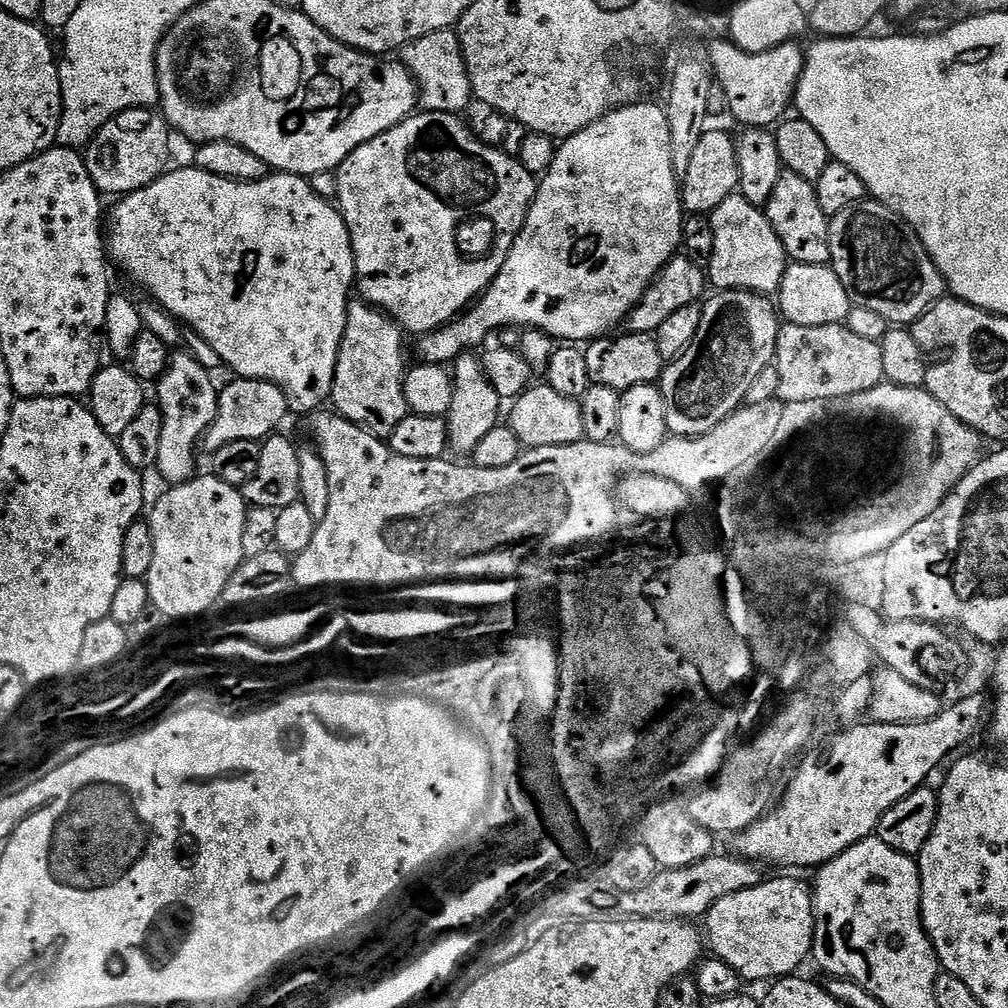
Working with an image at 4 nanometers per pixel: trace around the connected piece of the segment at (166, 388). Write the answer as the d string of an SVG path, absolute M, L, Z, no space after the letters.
M180 350L176 353L169 359L168 368L154 384L157 396L155 399L160 413L164 415L162 443L158 446L154 468L155 471L160 471L162 479L168 480L169 485L185 484L197 475L196 448L198 452L209 426L218 414L220 401L218 384L212 381L213 373L205 369L191 352Z

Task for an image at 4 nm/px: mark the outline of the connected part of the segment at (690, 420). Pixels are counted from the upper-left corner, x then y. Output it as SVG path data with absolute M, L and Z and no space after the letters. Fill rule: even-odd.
M717 291L715 295L709 304L703 305L702 322L698 322L694 342L690 342L687 350L665 367L658 381L662 402L666 402L668 430L674 436L701 436L714 430L718 422L747 401L754 378L758 378L758 374L776 359L776 343L782 327L777 305L773 301L771 304L767 295L758 292Z

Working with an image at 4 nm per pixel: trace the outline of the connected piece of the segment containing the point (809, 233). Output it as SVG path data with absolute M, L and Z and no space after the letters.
M785 170L778 178L778 186L774 186L774 194L770 194L766 215L770 226L774 226L774 234L778 234L789 261L798 264L831 265L828 237L830 218L822 214L822 206L818 206L818 194L813 181L798 178L798 174Z

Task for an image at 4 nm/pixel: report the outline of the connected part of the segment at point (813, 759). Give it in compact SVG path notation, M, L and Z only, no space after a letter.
M976 692L973 696L964 696L957 704L948 704L944 706L936 717L930 718L929 721L920 721L917 724L878 724L875 722L859 722L854 723L851 726L845 727L842 732L838 733L832 741L829 742L825 748L820 748L817 752L809 751L804 761L796 768L796 773L792 776L792 781L788 784L788 789L784 792L784 797L780 800L780 805L773 807L766 815L758 822L754 822L744 832L739 833L735 837L736 848L735 851L739 853L745 860L751 860L753 862L759 862L761 865L767 866L767 864L793 864L796 868L808 868L813 866L819 866L821 864L828 864L838 854L842 854L850 846L854 846L858 842L869 839L875 833L878 822L882 818L882 814L886 814L886 810L890 810L890 806L894 806L894 802L902 802L902 798L906 798L906 794L910 794L914 790L925 787L928 775L943 762L947 761L953 754L959 753L960 747L963 744L968 744L976 735L980 732L980 727L985 727L986 721L990 716L990 700L983 696L982 693Z

